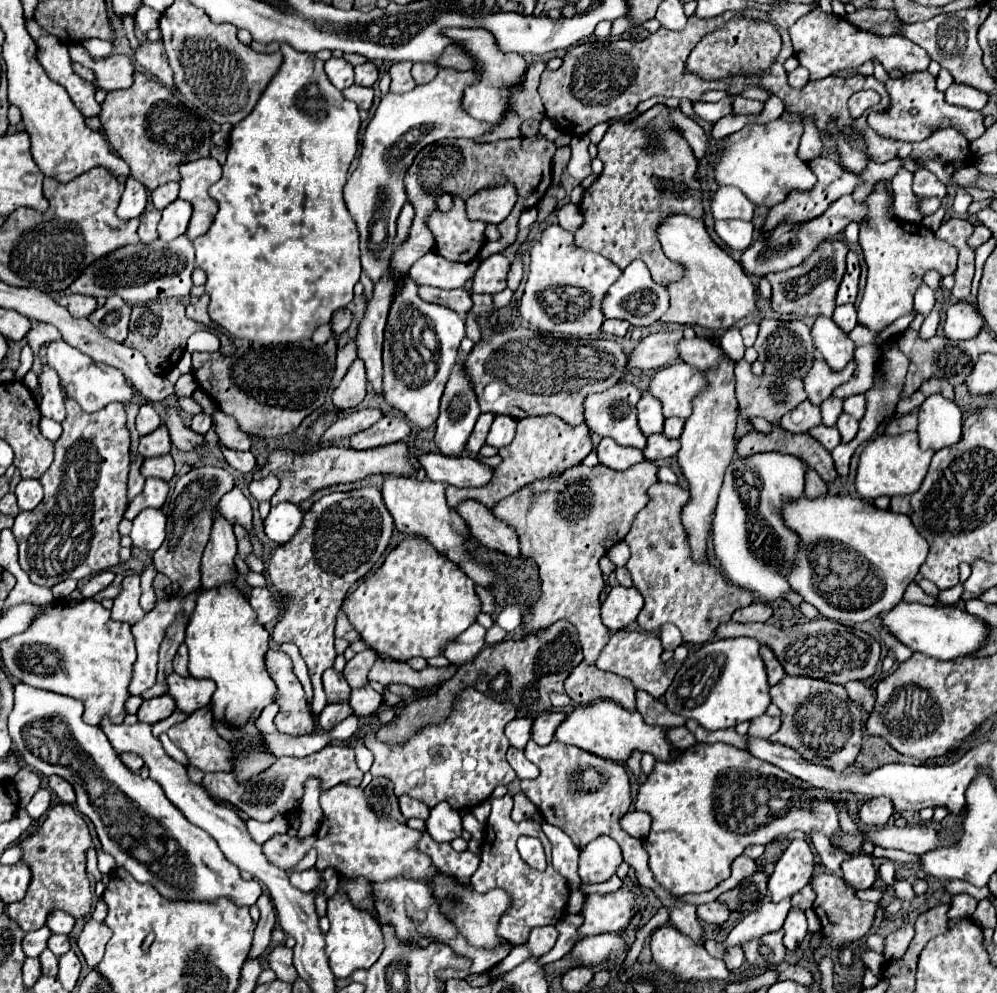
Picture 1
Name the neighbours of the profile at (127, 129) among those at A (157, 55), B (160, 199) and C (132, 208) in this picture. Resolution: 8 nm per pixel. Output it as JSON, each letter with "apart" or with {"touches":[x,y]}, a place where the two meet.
{"A":{"touches":[163,84]},"B":{"touches":[164,183]},"C":{"touches":[138,181]}}

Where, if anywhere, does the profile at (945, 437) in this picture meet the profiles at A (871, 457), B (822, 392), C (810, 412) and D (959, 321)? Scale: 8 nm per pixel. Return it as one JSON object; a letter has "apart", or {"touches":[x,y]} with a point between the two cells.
{"A":{"touches":[918,443]},"B":"apart","C":"apart","D":"apart"}

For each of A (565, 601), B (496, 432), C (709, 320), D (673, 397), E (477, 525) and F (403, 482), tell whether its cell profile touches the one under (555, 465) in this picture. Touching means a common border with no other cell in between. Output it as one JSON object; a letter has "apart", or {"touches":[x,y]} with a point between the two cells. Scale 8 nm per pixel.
{"A":{"touches":[533,482]},"B":{"touches":[513,438]},"C":"apart","D":"apart","E":{"touches":[475,501]},"F":{"touches":[446,501]}}

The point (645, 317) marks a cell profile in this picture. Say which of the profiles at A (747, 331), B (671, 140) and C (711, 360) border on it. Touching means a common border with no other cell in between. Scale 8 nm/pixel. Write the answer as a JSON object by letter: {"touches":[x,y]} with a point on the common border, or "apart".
{"A":"apart","B":{"touches":[648,270]},"C":"apart"}

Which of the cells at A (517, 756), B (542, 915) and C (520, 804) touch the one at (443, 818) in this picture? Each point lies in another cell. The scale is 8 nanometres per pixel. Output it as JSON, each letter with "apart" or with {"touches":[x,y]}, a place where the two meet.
{"A":"apart","B":"apart","C":"apart"}

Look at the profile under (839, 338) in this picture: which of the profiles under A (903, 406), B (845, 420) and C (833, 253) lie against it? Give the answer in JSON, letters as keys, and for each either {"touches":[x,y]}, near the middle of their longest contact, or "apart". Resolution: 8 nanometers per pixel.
{"A":"apart","B":"apart","C":{"touches":[823,315]}}

